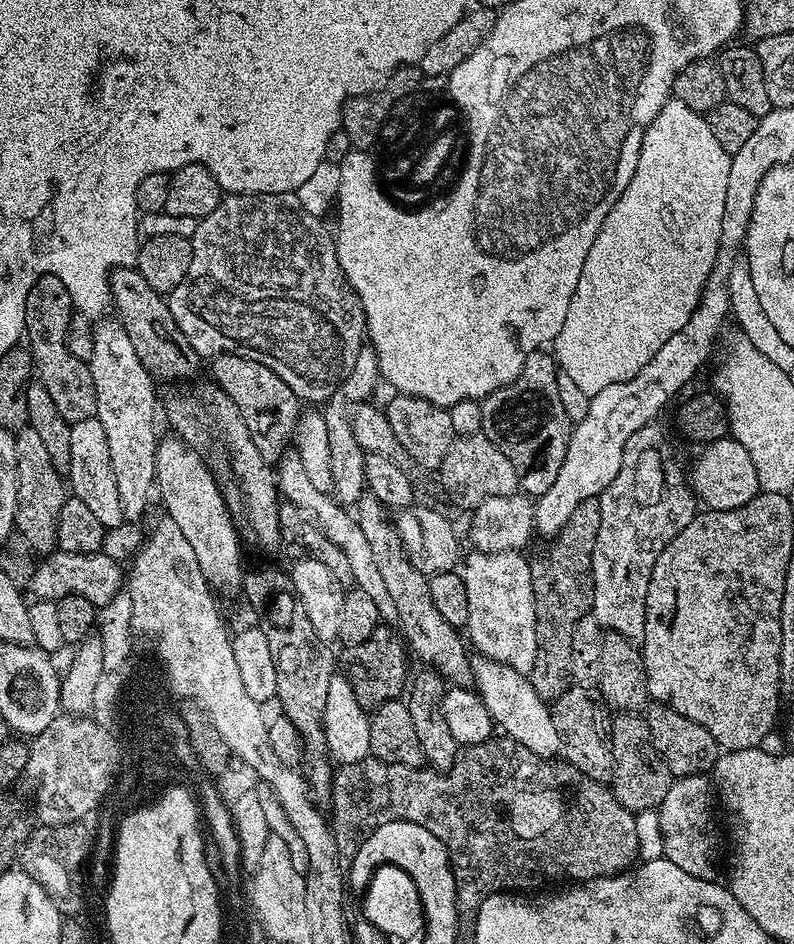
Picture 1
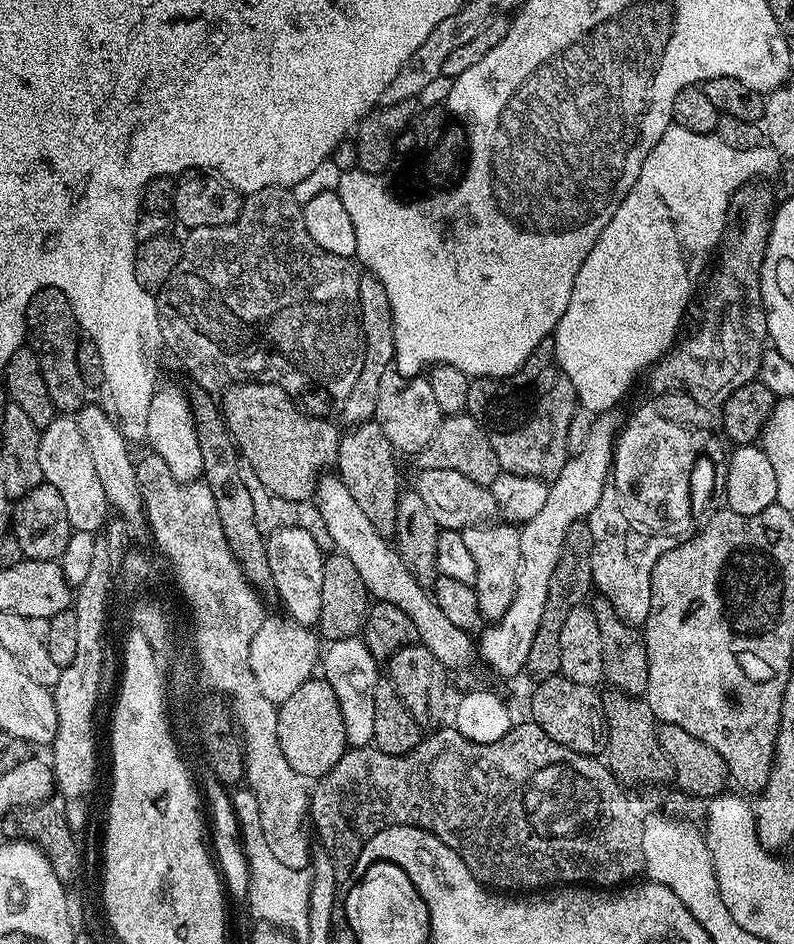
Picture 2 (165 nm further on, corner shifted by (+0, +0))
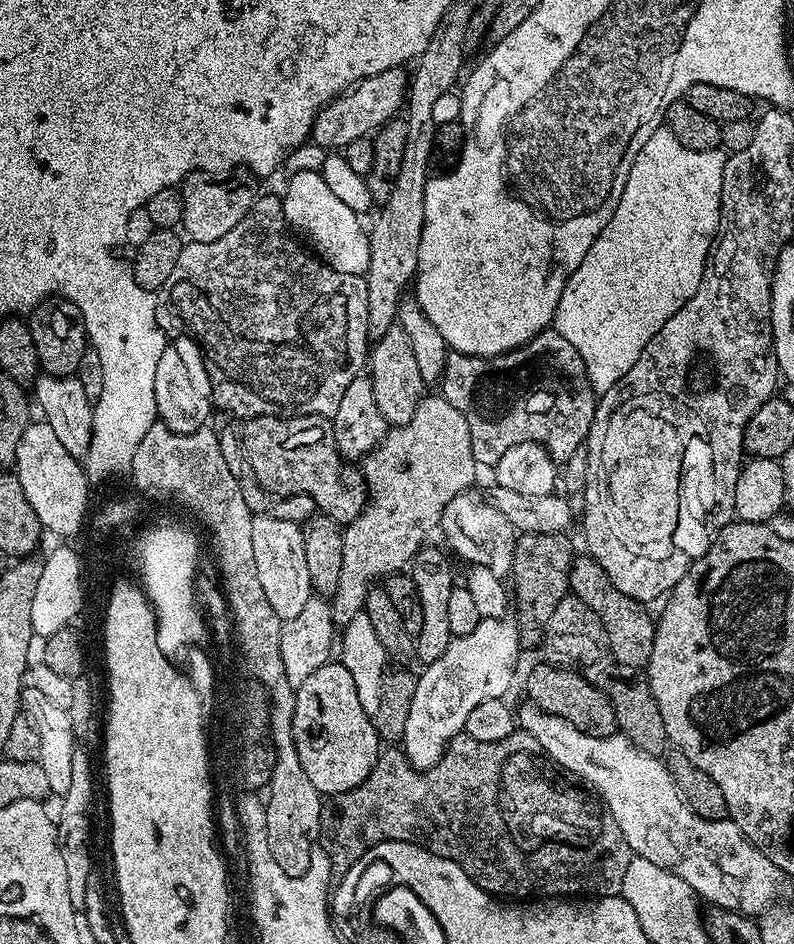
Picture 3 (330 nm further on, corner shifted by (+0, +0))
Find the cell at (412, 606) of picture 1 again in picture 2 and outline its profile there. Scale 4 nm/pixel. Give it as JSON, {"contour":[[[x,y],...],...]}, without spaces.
{"contour":[[[375,422],[358,424],[349,427],[347,431],[341,435],[336,445],[334,468],[338,479],[346,486],[346,490],[350,490],[362,514],[374,522],[374,526],[385,538],[391,537],[396,530],[396,497],[402,491],[400,472],[396,469],[398,453]]]}

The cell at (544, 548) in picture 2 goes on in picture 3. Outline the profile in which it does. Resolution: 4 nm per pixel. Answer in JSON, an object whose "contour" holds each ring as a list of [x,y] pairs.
{"contour":[[[481,618],[472,633],[453,636],[442,658],[426,665],[424,673],[421,671],[416,678],[410,718],[406,718],[402,741],[402,751],[413,768],[423,770],[440,761],[444,745],[464,732],[466,718],[470,718],[474,706],[507,697],[508,687],[516,676],[520,652],[520,629],[511,619]]]}

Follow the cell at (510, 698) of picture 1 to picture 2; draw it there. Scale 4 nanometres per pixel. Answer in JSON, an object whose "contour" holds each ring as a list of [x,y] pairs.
{"contour":[[[321,475],[316,482],[316,509],[326,521],[326,530],[330,530],[332,548],[339,555],[350,558],[350,563],[354,570],[358,570],[358,578],[362,578],[369,597],[376,602],[390,602],[390,606],[398,606],[398,610],[404,611],[418,630],[419,643],[428,648],[430,654],[434,654],[434,658],[438,658],[438,662],[442,662],[445,668],[455,670],[470,663],[472,652],[474,656],[473,637],[454,626],[454,622],[450,622],[450,618],[446,618],[446,614],[438,610],[429,591],[417,583],[410,570],[406,570],[406,565],[395,547],[390,546],[389,541],[374,526],[374,522],[370,522],[370,518],[362,514],[362,509],[358,502],[354,502],[350,490],[346,490],[346,486],[335,475],[328,475]]]}

